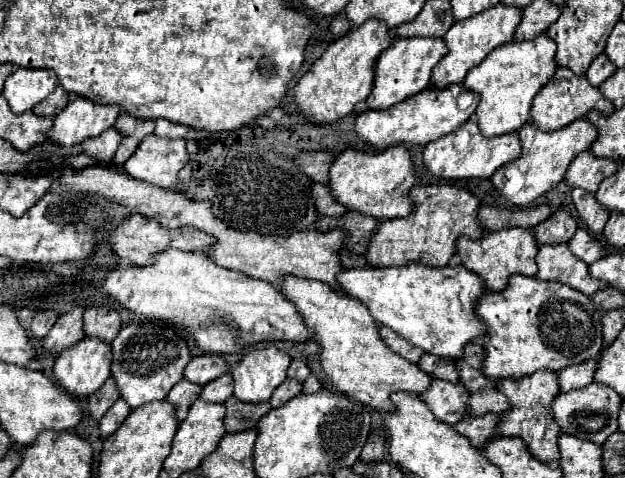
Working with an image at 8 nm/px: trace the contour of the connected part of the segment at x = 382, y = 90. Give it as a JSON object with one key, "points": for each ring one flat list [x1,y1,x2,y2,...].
{"points":[[410,37,410,39,394,39,388,49,380,53,374,65,374,87,368,95,366,103,370,109,388,109,410,95,416,95,428,87,432,67,446,53,444,41,438,37]]}

